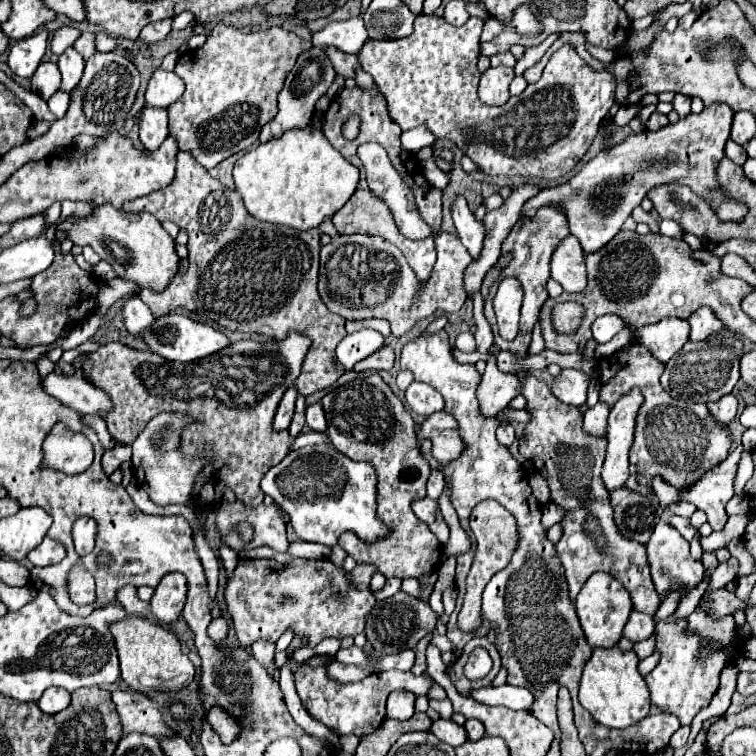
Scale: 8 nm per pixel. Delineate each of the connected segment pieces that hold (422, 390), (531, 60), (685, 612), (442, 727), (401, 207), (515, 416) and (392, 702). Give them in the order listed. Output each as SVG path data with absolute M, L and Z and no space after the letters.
M417 381L411 383L409 389L405 391L405 397L407 397L411 411L425 415L425 417L429 417L437 411L443 411L443 407L445 407L443 397L431 385L425 385L425 383L417 383Z
M555 33L546 38L539 46L526 48L521 59L519 59L515 65L515 75L523 75L526 69L532 67L537 63L544 55L546 50L558 39L559 33Z
M701 583L701 585L695 587L687 597L683 597L683 601L681 601L679 607L677 607L677 615L679 615L679 617L689 617L689 615L697 609L697 605L699 605L703 593L705 593L705 587L707 587L707 585Z
M437 719L433 721L431 725L431 733L443 741L443 743L449 743L451 747L459 747L467 741L467 735L465 735L465 729L461 725L457 725L455 721L445 721L445 719Z
M365 143L365 145L359 147L359 159L361 159L361 163L363 163L365 171L367 171L367 183L369 183L371 191L375 195L379 195L391 207L395 223L399 223L399 229L403 231L403 235L407 235L409 239L429 237L433 233L433 229L419 217L414 194L410 187L404 183L399 173L395 171L395 167L389 163L387 151L383 147L379 147L377 143Z
M508 406L505 409L503 409L501 412L499 412L497 417L500 421L508 419L510 421L527 423L530 421L531 415L527 413L527 411L525 411L524 409L516 410L516 409L511 409Z
M407 691L391 693L387 699L387 719L399 719L399 721L411 719L411 715L415 713L413 705L415 705L415 695Z

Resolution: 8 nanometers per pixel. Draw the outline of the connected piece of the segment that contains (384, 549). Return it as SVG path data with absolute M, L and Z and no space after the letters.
M377 375L357 377L335 389L331 389L321 405L327 417L327 435L331 443L349 459L369 461L377 471L379 489L379 517L391 527L391 539L383 539L367 547L367 543L355 539L349 531L339 537L339 545L361 565L375 565L385 579L419 577L431 571L441 559L441 545L429 527L415 517L411 501L425 497L425 483L431 467L421 455L419 439L415 435L415 421L403 407L401 399L389 389L389 385Z

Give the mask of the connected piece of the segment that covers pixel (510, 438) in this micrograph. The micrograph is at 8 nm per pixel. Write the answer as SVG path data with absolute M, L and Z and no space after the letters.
M503 423L497 427L497 441L505 447L509 447L515 441L515 431L513 431L511 423Z

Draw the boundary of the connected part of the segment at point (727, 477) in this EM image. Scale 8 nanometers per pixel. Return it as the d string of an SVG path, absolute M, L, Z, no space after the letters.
M739 445L721 465L717 465L707 475L703 475L699 483L689 487L687 491L679 491L681 501L689 501L697 509L705 511L713 531L723 531L727 523L725 505L733 497L733 481L737 475L741 453L743 453L743 446Z

